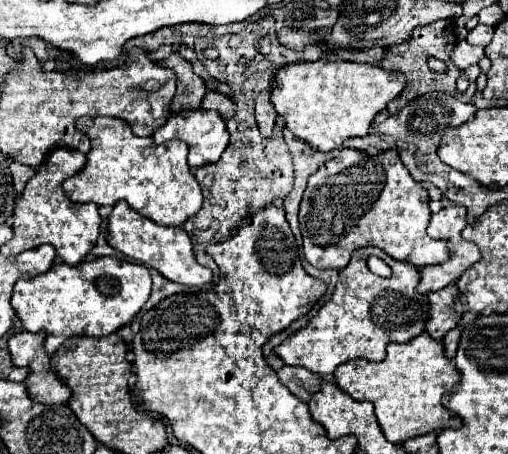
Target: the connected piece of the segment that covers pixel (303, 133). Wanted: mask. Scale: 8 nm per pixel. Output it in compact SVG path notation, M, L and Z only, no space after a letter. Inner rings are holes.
M320 58L316 62L298 62L290 64L286 70L278 70L276 78L272 82L272 104L278 112L278 116L284 118L284 126L300 140L308 142L314 150L330 152L338 148L344 140L354 136L366 136L370 124L374 122L374 116L382 112L390 100L402 94L406 88L406 78L402 72L390 72L384 68L378 68L374 64L358 64L358 62L330 62L326 58Z

